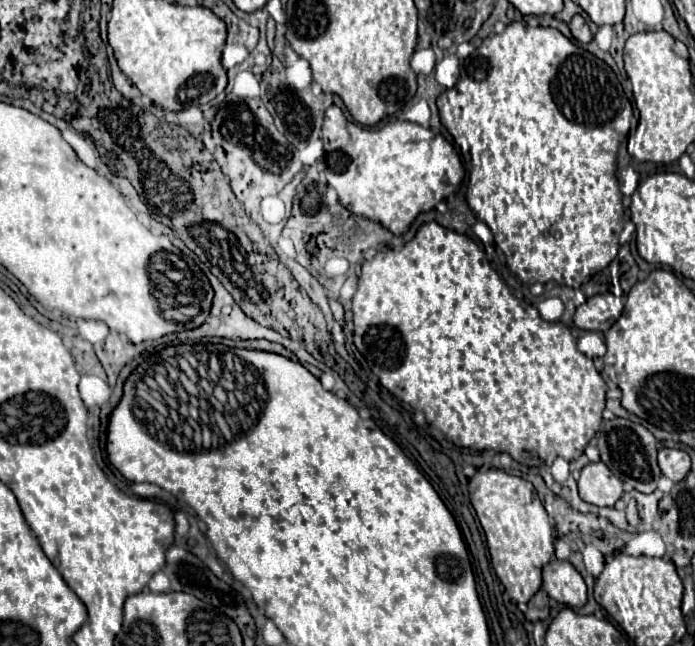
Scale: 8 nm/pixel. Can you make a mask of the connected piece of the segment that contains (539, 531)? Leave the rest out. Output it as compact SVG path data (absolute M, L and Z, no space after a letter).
M503 469L477 471L469 481L469 499L483 525L491 565L505 585L505 591L517 603L527 603L541 587L541 569L553 557L553 533L547 511L537 497L535 487Z

